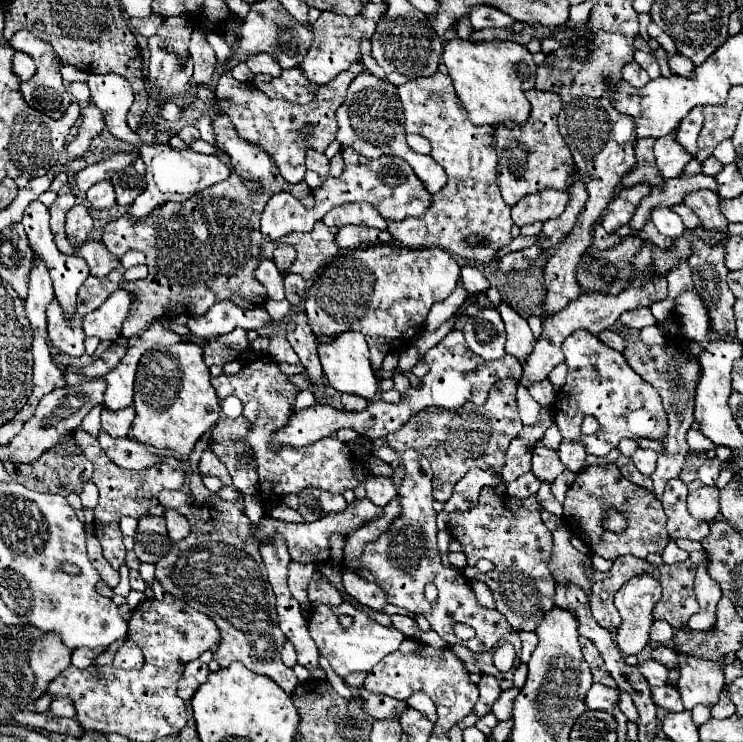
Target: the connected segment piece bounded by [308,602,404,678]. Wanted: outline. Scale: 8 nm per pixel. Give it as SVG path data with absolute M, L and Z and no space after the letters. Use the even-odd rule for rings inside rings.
M342 602L340 606L312 606L310 616L308 616L308 632L312 636L312 640L316 642L320 654L330 662L332 670L340 676L346 678L352 672L368 673L386 654L398 650L400 642L404 640L404 634L396 628L386 628L380 626L376 620L372 620L368 614L364 614L362 610L354 608L350 602ZM340 614L348 614L354 618L354 626L352 628L342 628L338 624L338 616Z

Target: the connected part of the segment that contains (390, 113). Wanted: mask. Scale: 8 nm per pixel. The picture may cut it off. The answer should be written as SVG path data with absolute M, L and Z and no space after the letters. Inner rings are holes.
M364 72L364 74L356 76L352 80L352 84L348 86L348 96L346 96L344 104L336 110L336 118L338 118L336 140L342 146L352 148L352 150L356 150L358 154L362 154L366 158L378 158L378 156L384 156L384 154L400 156L402 160L406 160L412 166L416 176L424 182L424 186L432 194L436 194L440 188L444 188L444 182L446 182L444 168L436 160L432 160L430 156L416 154L406 144L402 102L396 94L394 84L390 84L386 80L378 80L370 72Z

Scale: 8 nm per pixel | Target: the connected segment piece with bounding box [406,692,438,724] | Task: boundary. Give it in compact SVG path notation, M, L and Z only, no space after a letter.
M416 692L416 694L412 694L406 702L408 702L408 706L410 706L410 708L414 708L414 710L422 712L422 714L432 722L432 724L436 722L436 718L438 718L438 714L436 714L436 706L434 706L434 702L432 702L426 694Z

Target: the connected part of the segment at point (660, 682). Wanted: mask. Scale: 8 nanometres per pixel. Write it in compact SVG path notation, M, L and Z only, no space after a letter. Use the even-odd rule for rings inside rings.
M646 660L644 664L638 666L642 676L648 680L650 686L666 686L668 684L668 668L660 666L656 660Z

